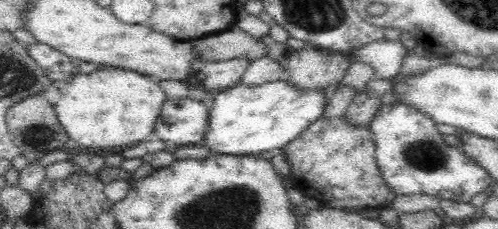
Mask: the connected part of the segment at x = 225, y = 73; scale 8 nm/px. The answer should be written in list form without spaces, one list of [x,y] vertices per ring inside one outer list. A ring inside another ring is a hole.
[[[248,59],[204,63],[199,72],[200,84],[204,91],[210,93],[226,90],[239,83],[242,73],[247,71],[250,63]]]

